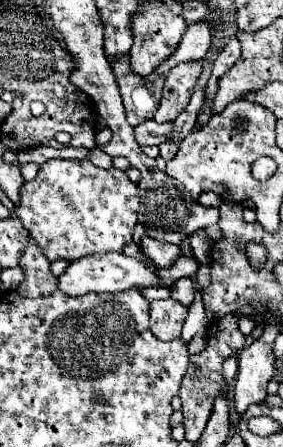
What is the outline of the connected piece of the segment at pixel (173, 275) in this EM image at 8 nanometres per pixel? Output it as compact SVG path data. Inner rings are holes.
M102 253L102 255L88 255L76 261L70 261L66 271L58 277L58 289L64 295L74 297L74 295L86 295L90 291L118 293L130 287L170 287L180 277L190 277L196 271L198 271L198 261L194 257L184 257L184 255L180 255L180 259L170 269L160 269L158 273L154 273L146 263L126 257L124 253Z

